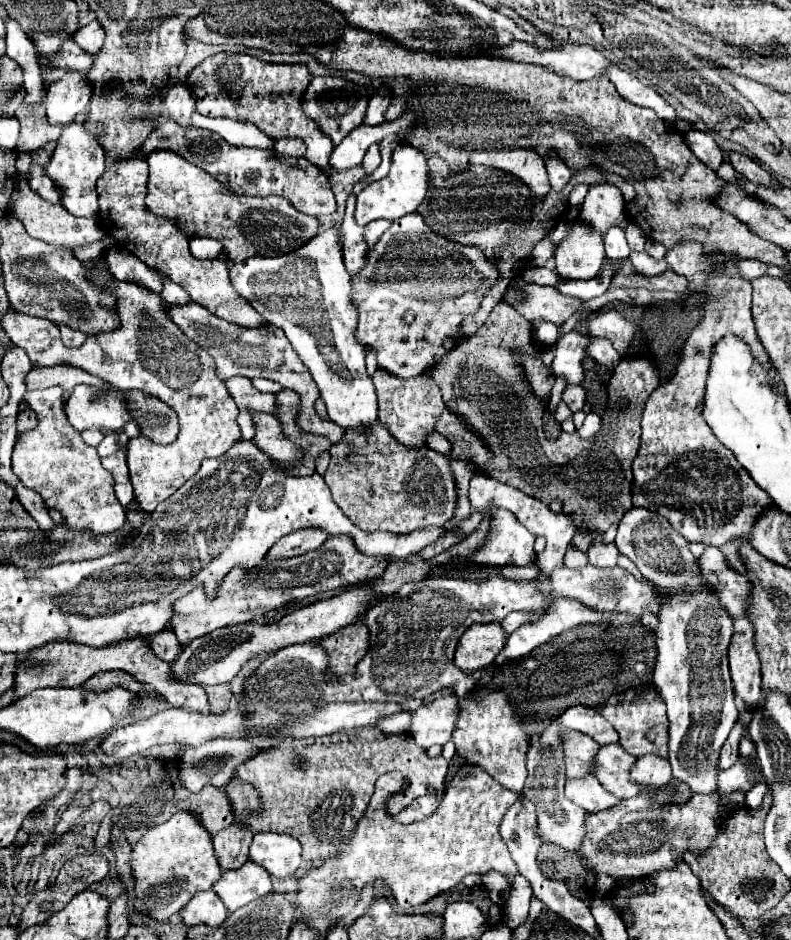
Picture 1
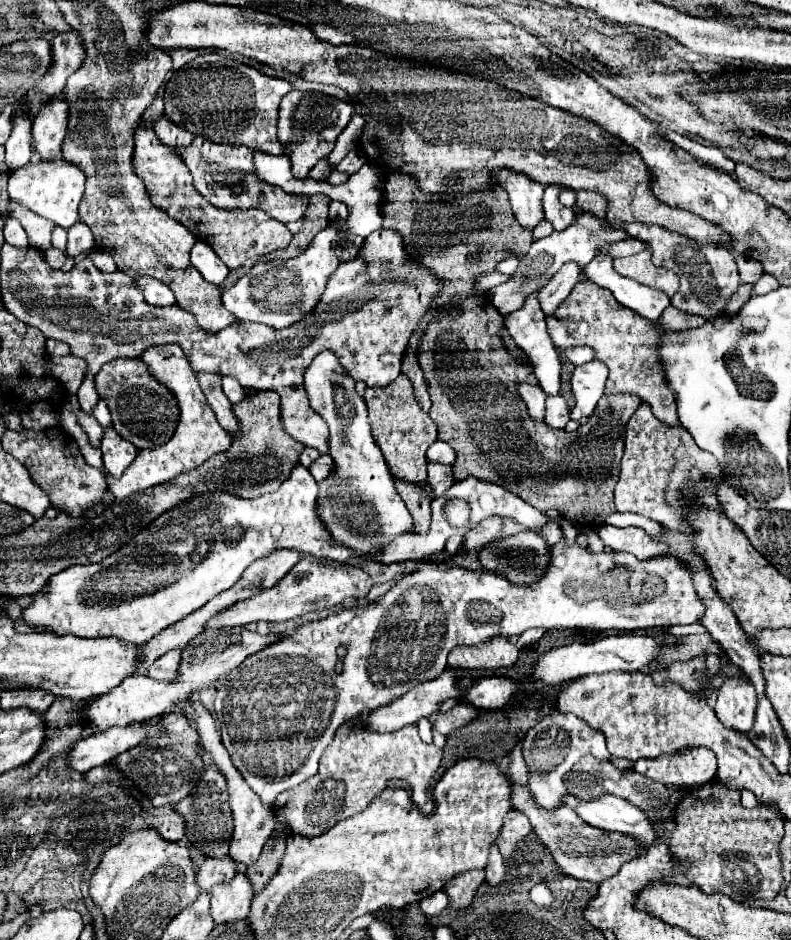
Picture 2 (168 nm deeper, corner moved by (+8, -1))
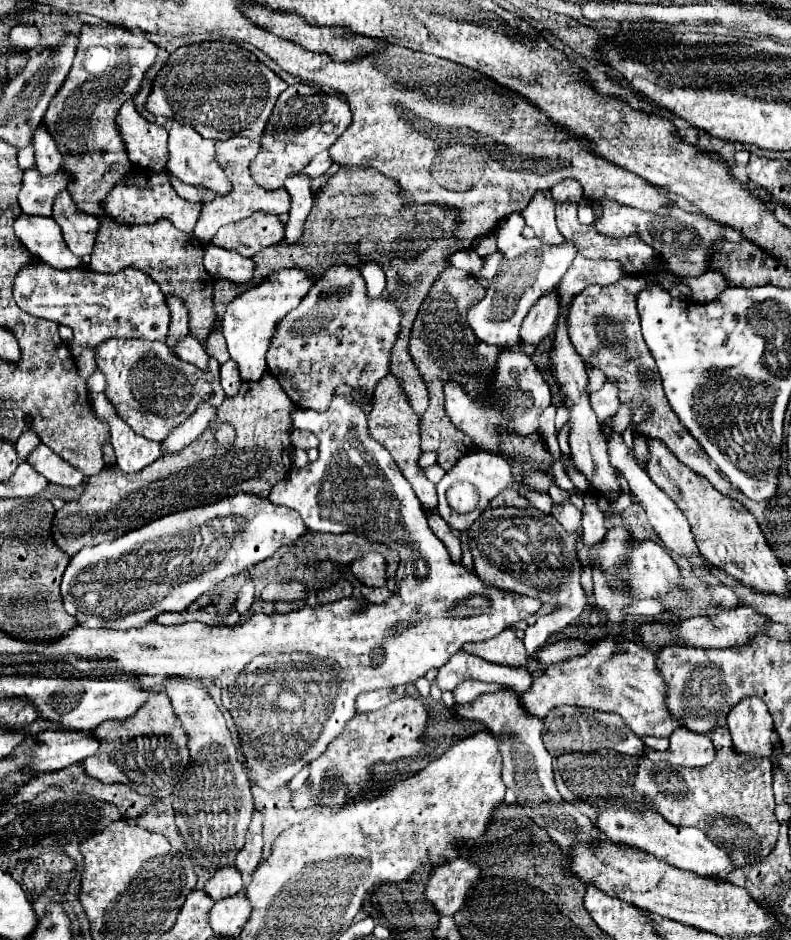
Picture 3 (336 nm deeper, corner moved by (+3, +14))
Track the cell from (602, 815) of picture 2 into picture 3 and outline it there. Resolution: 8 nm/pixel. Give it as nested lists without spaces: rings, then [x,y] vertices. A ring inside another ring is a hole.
[[[607,805],[605,809],[599,811],[597,817],[597,827],[615,843],[629,845],[635,849],[641,849],[657,859],[667,861],[669,865],[685,871],[693,871],[697,875],[707,875],[707,877],[723,877],[723,873],[733,871],[731,863],[727,861],[727,853],[719,849],[715,843],[711,843],[701,829],[693,827],[675,827],[663,815],[653,811],[651,807],[643,811],[635,811],[631,807],[617,807],[617,805]]]

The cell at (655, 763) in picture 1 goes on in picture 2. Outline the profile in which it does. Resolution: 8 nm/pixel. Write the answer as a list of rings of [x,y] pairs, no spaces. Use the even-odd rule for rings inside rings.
[[[692,748],[674,752],[674,756],[658,756],[654,760],[640,758],[634,770],[662,784],[680,788],[698,788],[716,776],[716,756],[708,748]]]

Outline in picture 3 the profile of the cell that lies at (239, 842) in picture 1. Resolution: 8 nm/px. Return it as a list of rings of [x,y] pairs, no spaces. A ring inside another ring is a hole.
[[[225,865],[215,871],[215,875],[205,883],[205,891],[217,901],[229,895],[235,895],[243,889],[241,873],[235,869],[235,865]]]

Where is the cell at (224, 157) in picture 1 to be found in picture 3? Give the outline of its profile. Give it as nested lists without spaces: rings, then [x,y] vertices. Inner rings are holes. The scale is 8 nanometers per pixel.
[[[233,137],[229,141],[217,141],[215,143],[215,149],[217,149],[217,155],[215,157],[217,157],[219,165],[225,169],[227,179],[231,181],[231,191],[227,195],[219,195],[219,197],[215,197],[215,201],[203,205],[201,215],[199,215],[199,221],[197,221],[195,229],[193,229],[193,235],[199,239],[201,245],[207,245],[213,239],[213,235],[217,233],[217,229],[221,225],[241,221],[243,217],[249,217],[255,211],[267,211],[267,213],[283,215],[291,207],[291,197],[289,197],[289,193],[287,193],[285,187],[275,189],[275,191],[267,191],[267,189],[259,187],[253,181],[251,171],[249,171],[249,163],[253,161],[253,157],[259,151],[259,143],[257,141],[249,141],[247,137]]]

